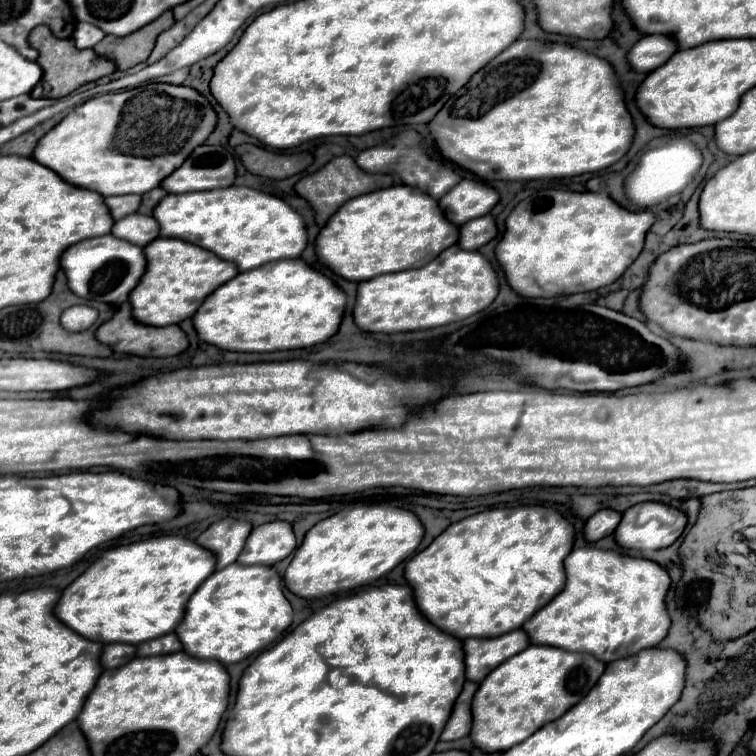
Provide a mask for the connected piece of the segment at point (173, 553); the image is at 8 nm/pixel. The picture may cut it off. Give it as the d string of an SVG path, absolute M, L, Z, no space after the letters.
M158 536L108 550L60 594L54 616L76 634L100 642L140 644L174 632L192 592L214 572L214 556L182 536Z

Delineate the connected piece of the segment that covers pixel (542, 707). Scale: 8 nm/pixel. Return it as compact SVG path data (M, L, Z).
M528 646L480 682L472 700L470 738L474 746L482 752L504 752L520 744L580 702L598 682L604 668L606 666L592 654L568 652L554 646Z

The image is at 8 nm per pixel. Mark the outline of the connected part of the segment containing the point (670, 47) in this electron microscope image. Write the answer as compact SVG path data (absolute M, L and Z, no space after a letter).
M646 36L628 52L628 62L636 72L652 72L676 52L676 44L666 36Z

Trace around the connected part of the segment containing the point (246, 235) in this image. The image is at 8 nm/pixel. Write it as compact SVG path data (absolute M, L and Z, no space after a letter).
M246 186L168 194L158 202L152 218L160 224L160 236L180 238L210 250L222 260L234 262L238 272L248 272L274 260L298 258L308 242L304 220L294 208L282 198Z

